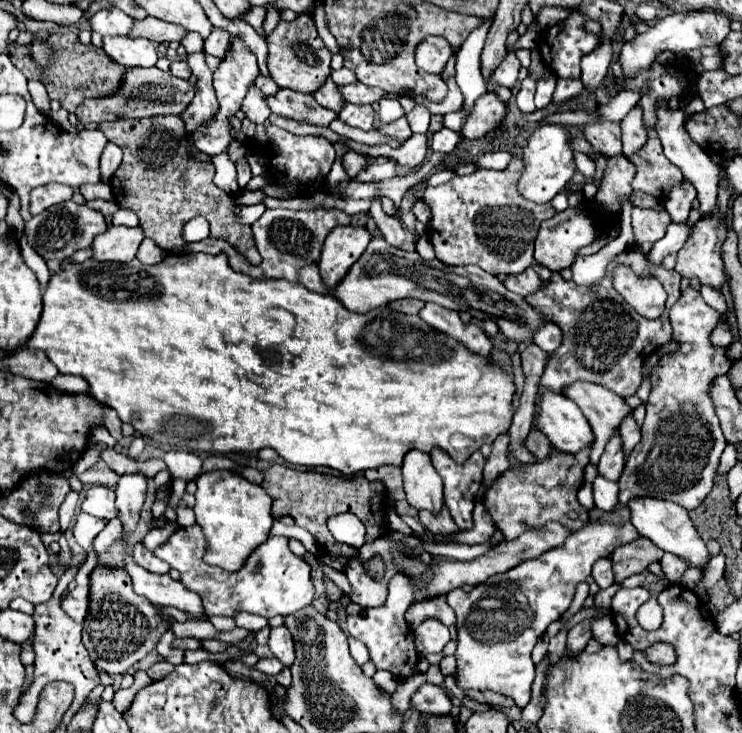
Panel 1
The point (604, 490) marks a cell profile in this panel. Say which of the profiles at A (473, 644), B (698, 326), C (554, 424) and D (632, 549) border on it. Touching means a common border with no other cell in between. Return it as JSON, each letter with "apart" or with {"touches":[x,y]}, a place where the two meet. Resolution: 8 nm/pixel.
{"A":{"touches":[607,512]},"B":{"touches":[620,491]},"C":"apart","D":"apart"}

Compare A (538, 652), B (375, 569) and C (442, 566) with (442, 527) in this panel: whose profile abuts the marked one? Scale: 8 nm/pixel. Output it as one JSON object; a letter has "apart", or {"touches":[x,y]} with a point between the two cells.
{"A":"apart","B":"apart","C":"apart"}

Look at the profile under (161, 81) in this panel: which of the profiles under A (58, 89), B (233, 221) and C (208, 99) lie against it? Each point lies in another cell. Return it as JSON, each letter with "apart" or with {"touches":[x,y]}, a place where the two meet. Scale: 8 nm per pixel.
{"A":{"touches":[105,96]},"B":{"touches":[139,117]},"C":{"touches":[193,96]}}

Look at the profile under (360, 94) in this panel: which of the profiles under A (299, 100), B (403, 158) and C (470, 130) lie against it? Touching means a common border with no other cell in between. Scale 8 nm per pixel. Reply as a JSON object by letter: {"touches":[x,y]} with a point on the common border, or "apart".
{"A":"apart","B":"apart","C":"apart"}

